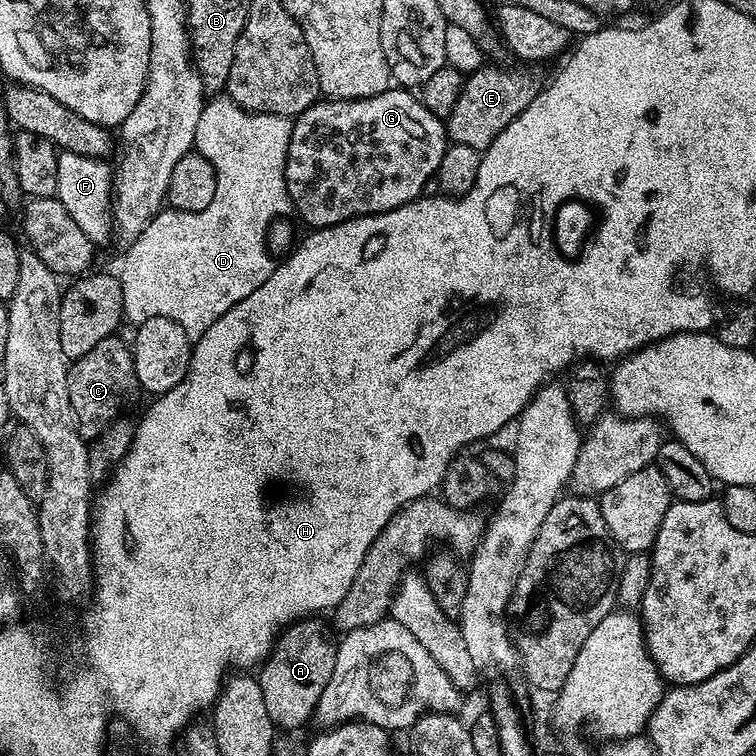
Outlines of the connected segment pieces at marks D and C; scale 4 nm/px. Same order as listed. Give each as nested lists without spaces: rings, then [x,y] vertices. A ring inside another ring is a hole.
[[[227,94],[217,95],[205,103],[194,134],[194,148],[214,168],[214,199],[206,210],[197,212],[159,211],[136,240],[127,245],[128,253],[118,269],[127,323],[139,326],[150,318],[170,318],[186,330],[189,340],[195,342],[226,314],[226,310],[230,310],[230,306],[254,294],[254,290],[270,278],[274,267],[272,252],[268,251],[265,256],[256,256],[256,252],[260,252],[260,248],[269,250],[268,228],[293,211],[292,199],[286,190],[286,154],[291,133],[289,117],[247,112]]]
[[[113,334],[102,338],[102,342],[98,342],[98,346],[90,350],[90,354],[82,354],[82,358],[71,361],[68,370],[70,406],[76,415],[76,428],[88,442],[95,440],[113,422],[121,419],[123,412],[120,411],[131,398],[133,385],[136,384],[129,341],[119,340],[118,337],[119,335]]]

